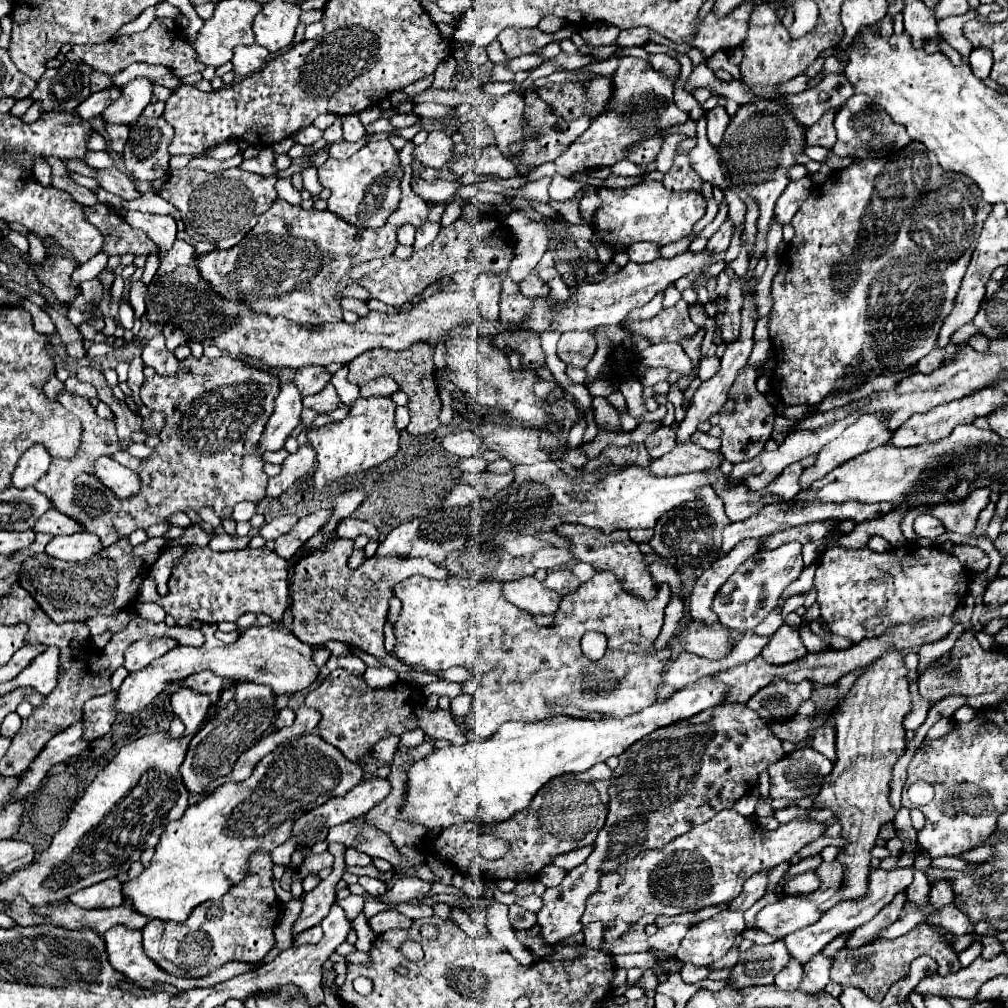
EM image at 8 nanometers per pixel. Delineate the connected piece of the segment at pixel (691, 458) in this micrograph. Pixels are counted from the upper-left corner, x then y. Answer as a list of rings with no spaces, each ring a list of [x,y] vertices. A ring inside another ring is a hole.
[[[676,441],[670,453],[658,459],[650,459],[646,471],[654,475],[680,475],[680,473],[704,471],[704,469],[718,467],[718,465],[720,465],[720,453],[706,451],[694,443]]]

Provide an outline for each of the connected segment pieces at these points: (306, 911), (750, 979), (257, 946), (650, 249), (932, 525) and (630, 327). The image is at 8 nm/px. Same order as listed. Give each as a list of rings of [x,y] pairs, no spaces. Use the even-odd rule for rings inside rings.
[[[330,843],[328,851],[336,857],[332,873],[324,881],[320,881],[320,885],[314,891],[304,895],[304,909],[302,909],[300,919],[294,923],[294,929],[292,929],[294,935],[298,935],[314,925],[320,925],[336,901],[336,885],[346,871],[346,861],[344,861],[346,847],[342,843]]]
[[[782,939],[770,945],[752,945],[746,953],[740,955],[734,971],[730,973],[732,985],[734,985],[734,975],[736,975],[736,987],[772,985],[774,977],[788,965],[788,961],[790,955]]]
[[[252,855],[250,867],[252,877],[234,885],[220,901],[198,905],[184,923],[148,921],[142,929],[146,955],[154,959],[160,969],[176,977],[204,977],[228,961],[252,963],[264,959],[274,947],[274,925],[280,917],[280,901],[272,887],[274,863],[270,855]]]
[[[636,243],[628,249],[628,255],[630,255],[630,261],[634,261],[634,263],[650,263],[650,261],[658,259],[658,251],[660,251],[660,247],[656,247],[656,245]]]
[[[920,515],[914,521],[914,531],[918,537],[928,537],[928,539],[936,539],[944,533],[944,525],[940,519],[936,519],[934,515]]]
[[[680,299],[674,307],[662,309],[650,321],[624,321],[622,327],[630,333],[646,337],[652,345],[662,341],[682,343],[682,339],[690,339],[698,331],[698,327],[690,321],[688,311],[688,303]]]

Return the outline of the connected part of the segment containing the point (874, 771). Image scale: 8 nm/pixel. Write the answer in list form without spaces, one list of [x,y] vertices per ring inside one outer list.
[[[890,649],[884,653],[884,657],[878,657],[872,661],[864,673],[858,675],[856,683],[848,691],[846,699],[840,701],[840,705],[834,711],[836,717],[836,749],[838,749],[838,759],[834,763],[832,773],[826,777],[822,783],[822,791],[816,795],[814,805],[820,807],[830,807],[836,815],[838,821],[842,823],[842,837],[850,841],[848,847],[844,847],[838,855],[842,865],[846,867],[846,879],[844,879],[844,895],[842,899],[860,899],[866,895],[866,883],[868,883],[868,873],[870,873],[870,849],[874,847],[874,841],[878,837],[878,831],[884,823],[894,819],[894,809],[888,803],[888,791],[890,791],[890,779],[892,779],[892,769],[896,761],[906,753],[906,729],[902,727],[904,717],[912,711],[912,697],[908,691],[908,669],[904,665],[904,653],[898,649]]]

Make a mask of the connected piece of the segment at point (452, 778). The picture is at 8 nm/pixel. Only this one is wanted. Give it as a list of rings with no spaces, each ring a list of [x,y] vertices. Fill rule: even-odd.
[[[708,675],[678,689],[670,699],[656,701],[624,719],[580,719],[556,715],[536,723],[510,721],[488,739],[476,743],[466,741],[460,747],[450,745],[434,749],[408,769],[408,795],[406,805],[402,807],[402,817],[424,825],[428,833],[438,833],[462,821],[506,821],[516,811],[528,807],[538,789],[552,777],[582,773],[600,761],[618,757],[632,743],[652,731],[722,705],[728,691],[730,685]]]

